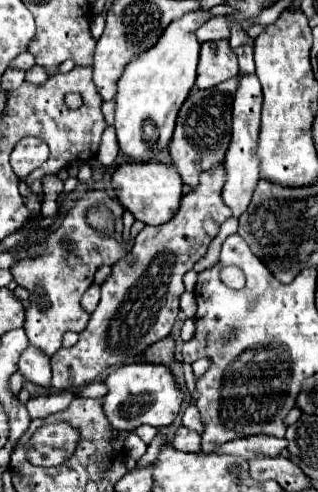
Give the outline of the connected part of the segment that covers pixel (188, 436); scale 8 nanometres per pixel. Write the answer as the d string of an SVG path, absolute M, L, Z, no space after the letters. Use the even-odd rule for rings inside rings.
M179 427L175 433L175 439L171 441L173 447L181 449L181 451L193 451L193 453L201 453L201 437L199 433L187 429L187 427Z

